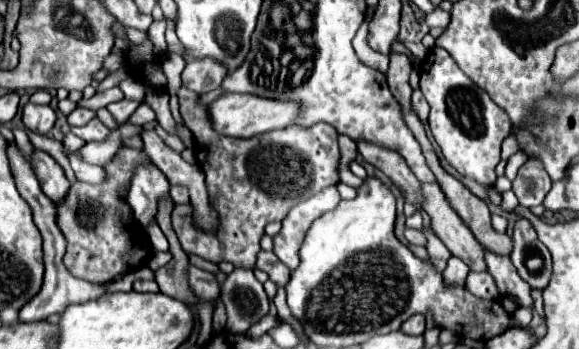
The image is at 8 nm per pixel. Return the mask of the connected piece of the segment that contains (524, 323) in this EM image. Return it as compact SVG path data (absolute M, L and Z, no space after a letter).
M518 308L512 313L512 317L519 323L520 328L527 328L533 318L533 312L527 308Z

